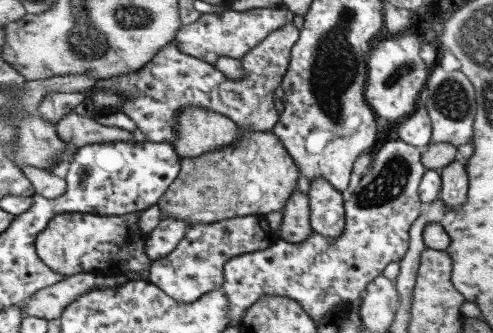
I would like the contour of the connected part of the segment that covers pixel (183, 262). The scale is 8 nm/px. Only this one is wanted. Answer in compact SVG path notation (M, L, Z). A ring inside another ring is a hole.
M245 215L212 221L209 224L193 224L169 254L150 262L148 279L169 298L183 303L194 302L203 294L221 286L223 265L229 258L269 248L278 239L277 232L271 230L262 215Z

